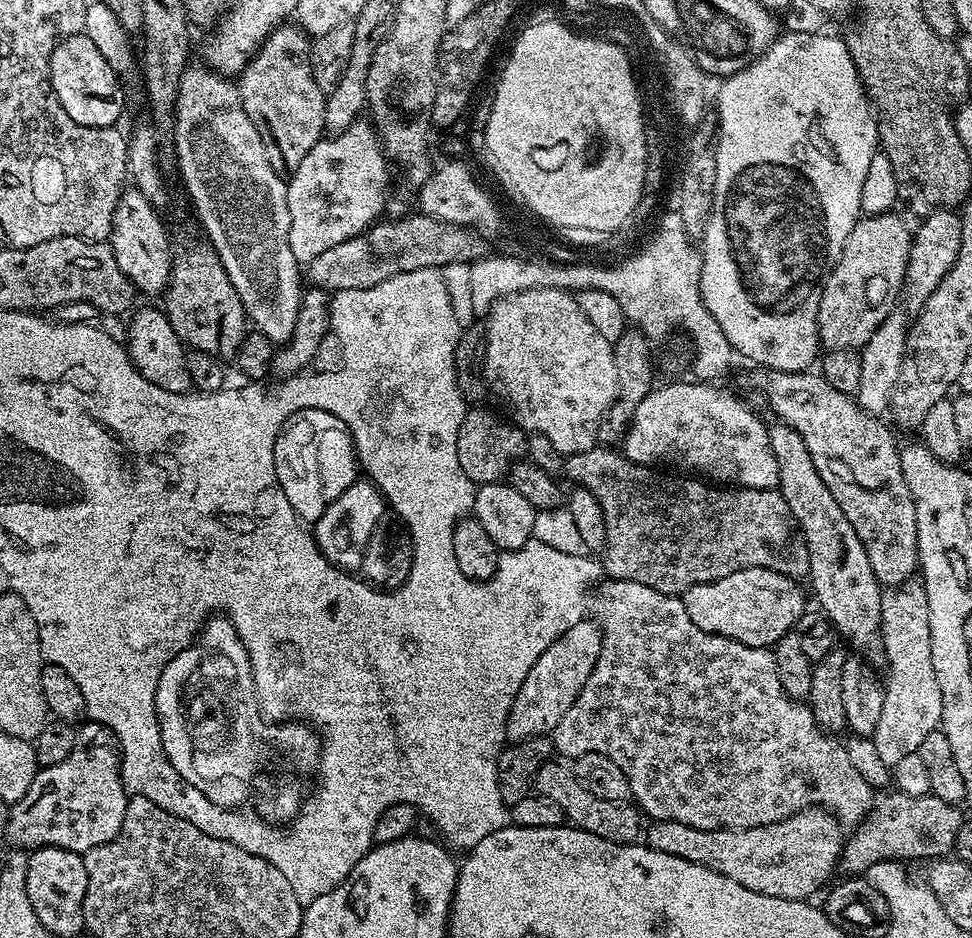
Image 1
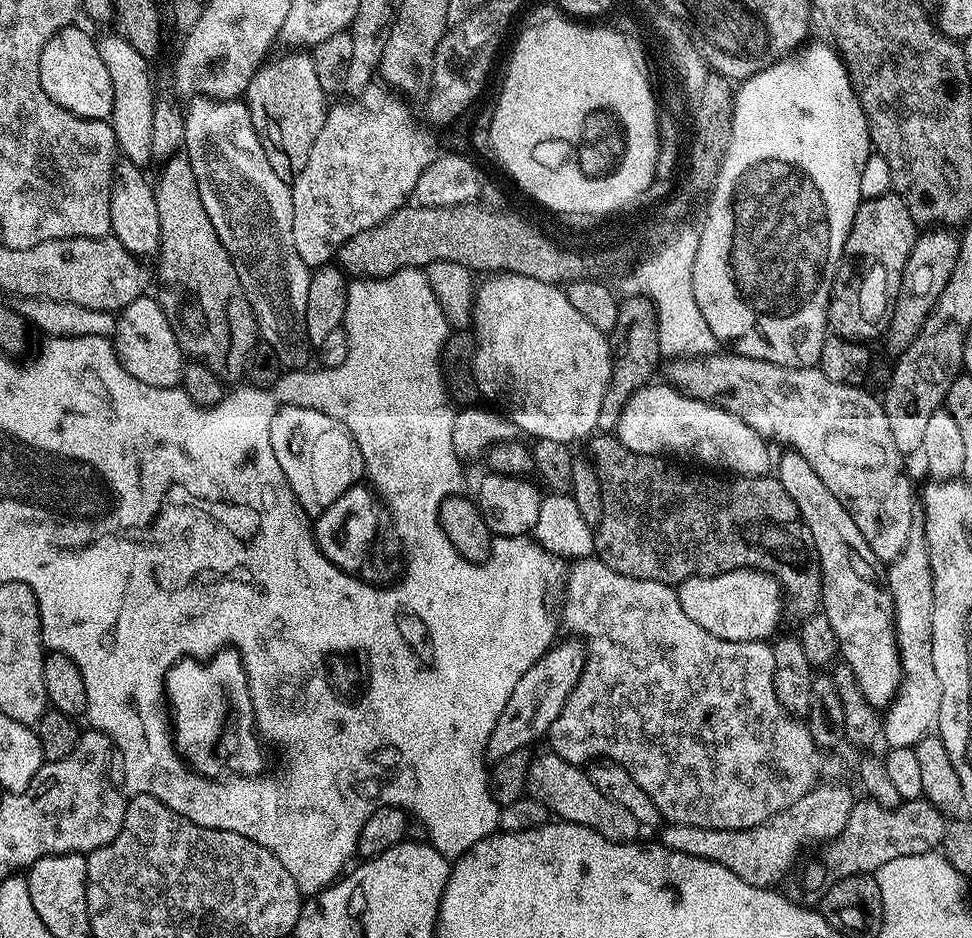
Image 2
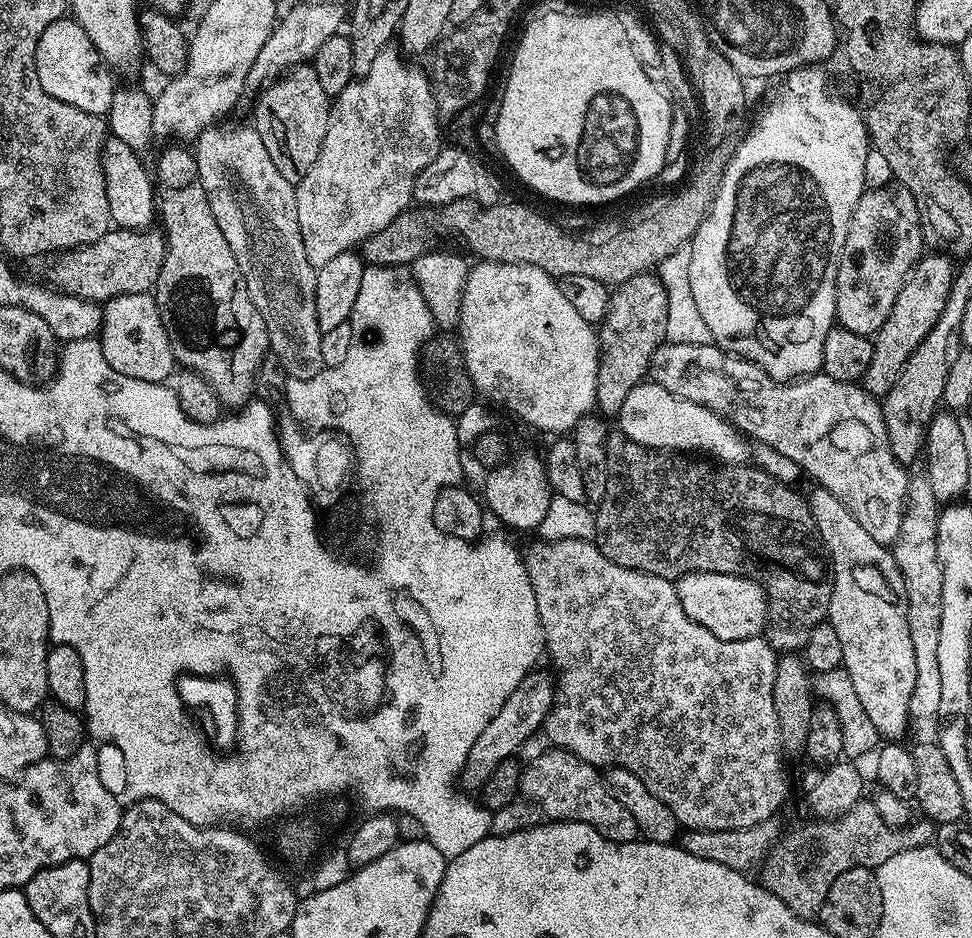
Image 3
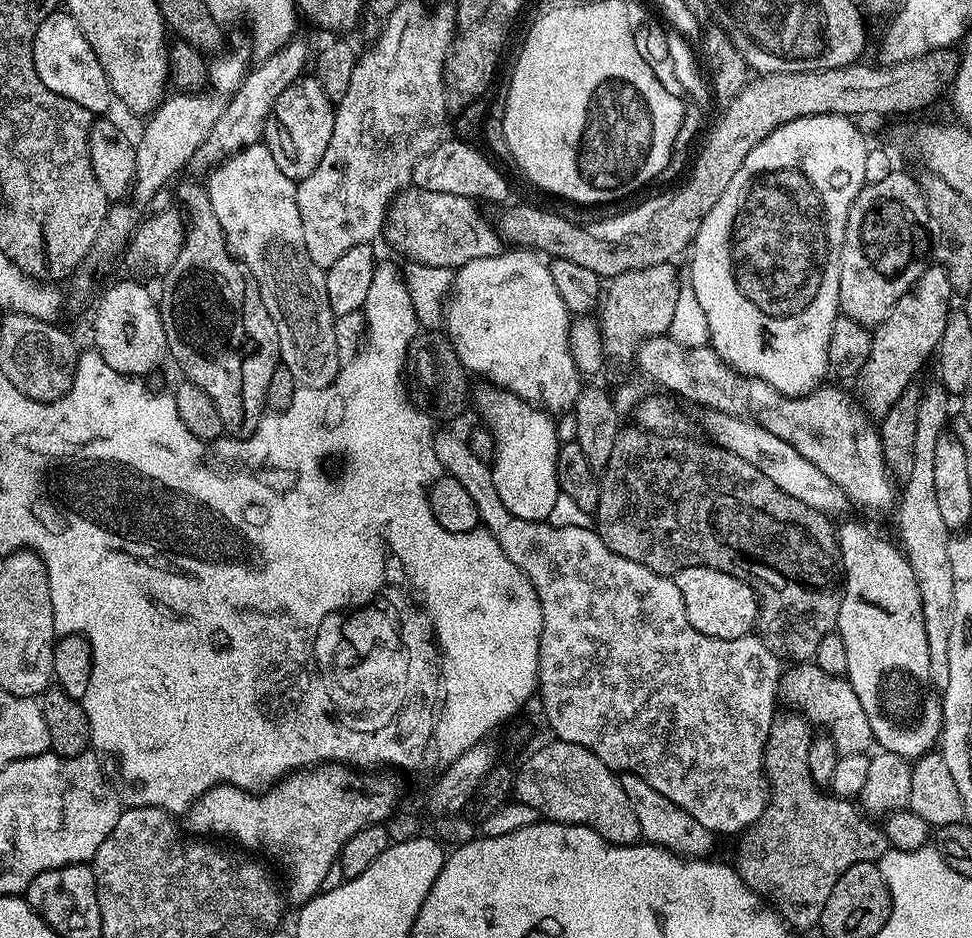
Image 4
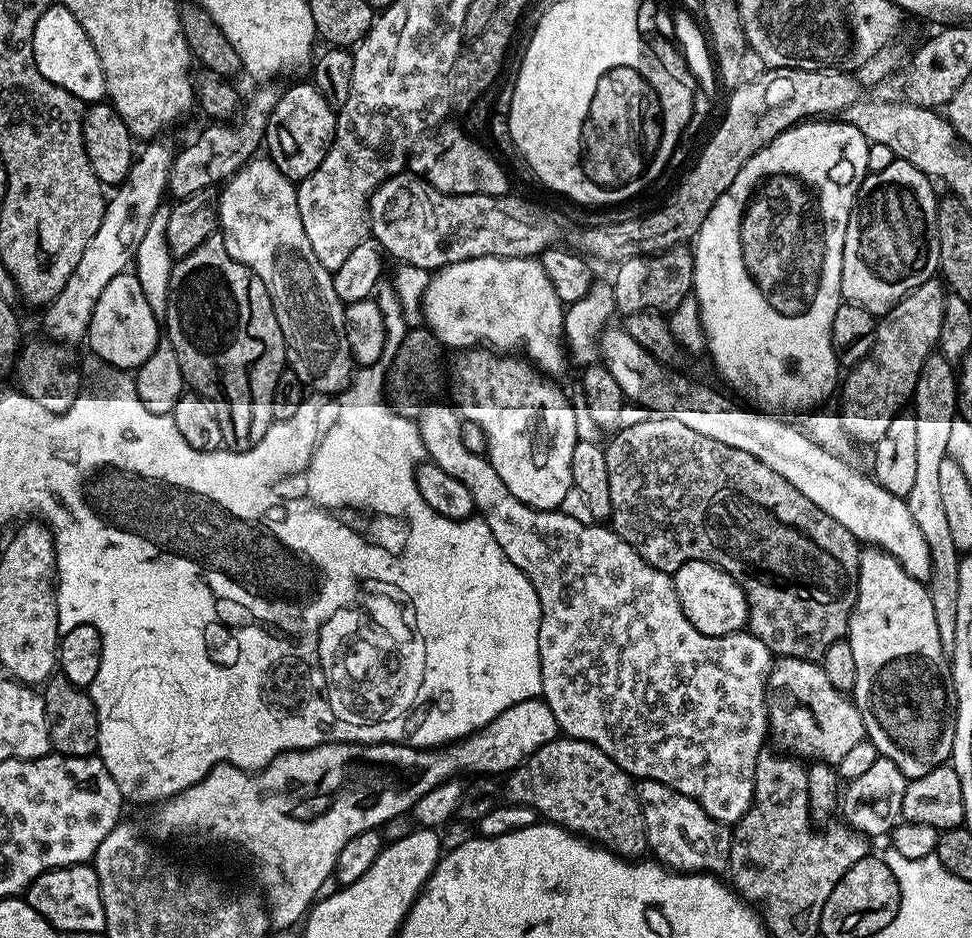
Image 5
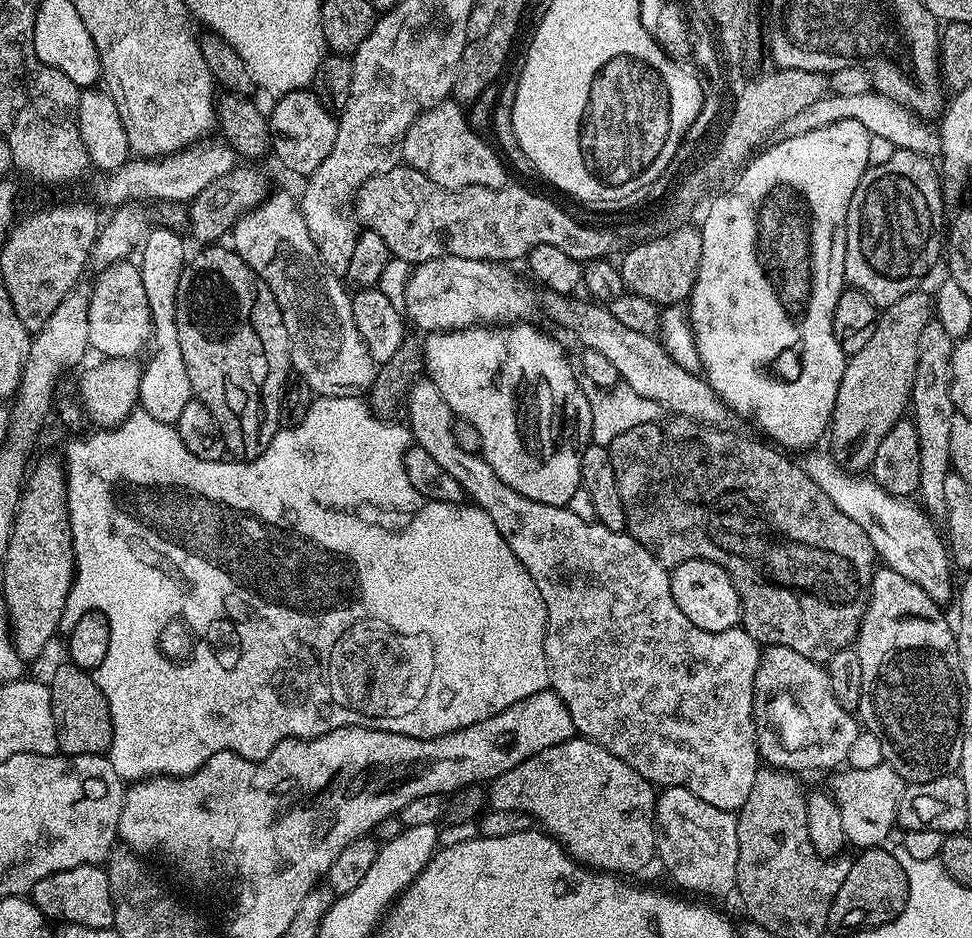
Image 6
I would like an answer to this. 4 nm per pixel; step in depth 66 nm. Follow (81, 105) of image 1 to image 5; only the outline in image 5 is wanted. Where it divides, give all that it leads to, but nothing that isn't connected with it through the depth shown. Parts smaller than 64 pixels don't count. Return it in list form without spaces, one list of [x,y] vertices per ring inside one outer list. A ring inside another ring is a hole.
[[[62,2],[52,3],[38,18],[38,26],[34,26],[32,53],[42,78],[54,82],[54,86],[62,86],[62,90],[70,90],[70,94],[85,105],[91,106],[107,97],[106,78],[102,74],[102,62],[98,62],[98,50],[94,50],[90,38],[86,38],[86,30],[82,30],[78,18],[74,18]]]

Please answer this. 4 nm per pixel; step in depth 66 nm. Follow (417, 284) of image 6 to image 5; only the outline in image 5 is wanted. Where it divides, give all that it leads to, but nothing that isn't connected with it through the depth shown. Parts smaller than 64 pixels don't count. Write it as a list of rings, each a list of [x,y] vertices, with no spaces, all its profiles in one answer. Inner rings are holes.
[[[483,256],[447,264],[431,273],[423,298],[423,323],[432,329],[445,349],[467,350],[485,347],[500,354],[512,354],[524,347],[523,355],[541,373],[556,378],[566,364],[564,309],[550,278],[542,270],[539,259],[531,256]]]

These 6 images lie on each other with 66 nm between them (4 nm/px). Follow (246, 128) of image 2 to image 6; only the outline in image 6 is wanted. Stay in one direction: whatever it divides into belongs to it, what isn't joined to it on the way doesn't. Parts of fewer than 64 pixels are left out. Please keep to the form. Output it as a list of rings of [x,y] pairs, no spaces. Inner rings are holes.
[[[273,191],[263,203],[257,205],[256,208],[249,208],[243,215],[237,217],[236,223],[233,224],[230,229],[230,237],[231,236],[231,247],[248,263],[250,270],[254,270],[254,274],[258,274],[258,278],[262,278],[262,282],[266,282],[266,286],[270,286],[270,294],[274,294],[274,298],[278,302],[278,310],[282,314],[282,322],[286,326],[286,334],[288,335],[288,356],[292,360],[291,371],[295,373],[299,379],[305,380],[306,383],[311,386],[313,393],[315,393],[317,397],[354,396],[371,388],[373,382],[376,380],[378,365],[375,360],[370,358],[368,348],[364,345],[363,338],[358,334],[358,328],[354,322],[354,314],[352,313],[352,296],[350,295],[349,289],[342,283],[342,280],[342,285],[340,285],[340,280],[336,277],[339,275],[333,274],[322,262],[322,258],[318,254],[318,250],[306,230],[306,222],[300,212],[297,197],[295,195],[292,197],[288,192]]]

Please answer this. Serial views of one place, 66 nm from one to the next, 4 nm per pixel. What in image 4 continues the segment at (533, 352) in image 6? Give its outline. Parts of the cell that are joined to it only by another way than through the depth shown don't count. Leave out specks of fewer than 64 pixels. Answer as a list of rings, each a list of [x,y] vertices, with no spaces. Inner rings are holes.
[[[487,386],[488,388],[475,389],[474,404],[480,407],[484,415],[483,423],[492,430],[492,437],[496,439],[496,458],[491,465],[494,486],[498,490],[498,498],[502,498],[502,506],[510,510],[518,518],[527,520],[547,521],[548,515],[554,509],[554,504],[561,494],[558,482],[558,454],[562,437],[556,433],[556,424],[551,415],[545,409],[529,404],[521,396],[513,392],[505,392],[499,386]]]

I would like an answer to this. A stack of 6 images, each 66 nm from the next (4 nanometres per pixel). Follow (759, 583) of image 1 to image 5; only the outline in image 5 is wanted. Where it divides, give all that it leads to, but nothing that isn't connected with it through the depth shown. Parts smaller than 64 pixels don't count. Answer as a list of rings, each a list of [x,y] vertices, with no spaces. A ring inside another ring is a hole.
[[[685,560],[674,572],[672,581],[678,594],[678,602],[694,630],[707,636],[729,636],[745,631],[748,623],[746,594],[730,573],[722,571],[717,564],[705,560]]]

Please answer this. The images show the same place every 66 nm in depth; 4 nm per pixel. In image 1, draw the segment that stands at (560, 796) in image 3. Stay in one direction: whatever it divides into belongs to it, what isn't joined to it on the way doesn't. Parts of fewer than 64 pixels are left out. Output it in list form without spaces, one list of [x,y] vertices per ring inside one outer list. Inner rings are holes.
[[[549,762],[540,767],[534,788],[539,795],[545,796],[561,807],[569,825],[590,834],[598,834],[598,838],[606,838],[615,844],[635,844],[641,839],[642,816],[635,807],[624,808],[628,806],[621,806],[614,800],[594,798],[594,794],[590,794],[590,790],[586,790],[586,786],[582,786],[582,782],[574,778],[571,767],[567,763],[556,763]]]

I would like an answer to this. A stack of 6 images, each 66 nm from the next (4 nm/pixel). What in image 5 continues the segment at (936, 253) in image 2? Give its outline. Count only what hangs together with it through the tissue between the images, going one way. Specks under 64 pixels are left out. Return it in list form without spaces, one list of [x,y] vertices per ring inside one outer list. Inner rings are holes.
[[[935,279],[923,280],[914,290],[905,294],[897,304],[892,305],[887,314],[879,317],[872,349],[868,351],[866,358],[862,358],[857,364],[853,364],[847,369],[848,377],[845,380],[843,377],[842,387],[838,392],[838,397],[840,396],[838,415],[849,441],[856,443],[857,440],[860,444],[875,446],[878,438],[882,438],[882,434],[886,434],[886,426],[890,426],[893,418],[901,415],[903,408],[900,407],[911,401],[918,382],[918,374],[940,343],[946,288],[939,279],[936,279],[937,281]]]

